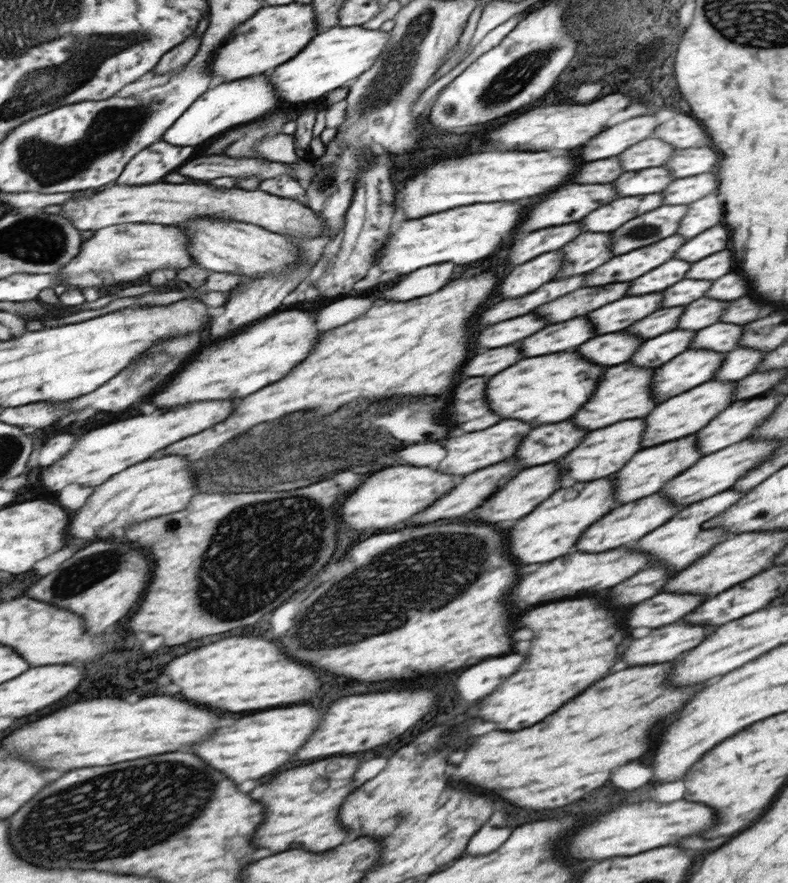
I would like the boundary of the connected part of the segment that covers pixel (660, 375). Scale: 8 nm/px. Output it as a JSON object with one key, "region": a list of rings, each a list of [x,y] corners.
{"region":[[[686,350],[672,358],[664,368],[660,366],[652,378],[652,396],[656,402],[664,402],[676,394],[682,394],[714,376],[720,368],[724,354],[712,350]]]}

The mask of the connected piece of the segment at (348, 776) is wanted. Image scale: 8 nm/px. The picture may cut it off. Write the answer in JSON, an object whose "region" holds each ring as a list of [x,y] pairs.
{"region":[[[340,756],[278,774],[268,786],[266,796],[262,798],[264,806],[266,808],[270,806],[270,816],[266,810],[266,820],[254,836],[254,844],[258,848],[270,846],[276,852],[286,852],[296,848],[304,848],[310,852],[326,852],[344,844],[348,832],[340,824],[338,816],[344,800],[352,794],[356,768],[358,768],[356,758]]]}

